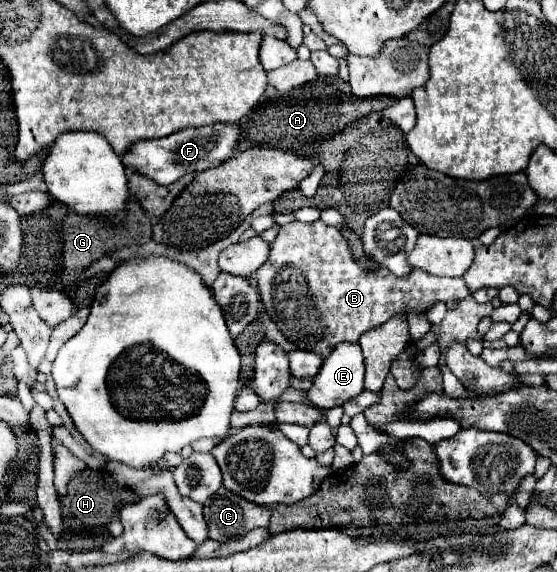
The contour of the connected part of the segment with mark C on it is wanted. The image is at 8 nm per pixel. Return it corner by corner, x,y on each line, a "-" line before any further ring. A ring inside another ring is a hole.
224,486
204,506
204,518
208,524
208,536
214,540
240,538
254,528
268,526
272,510
258,506

